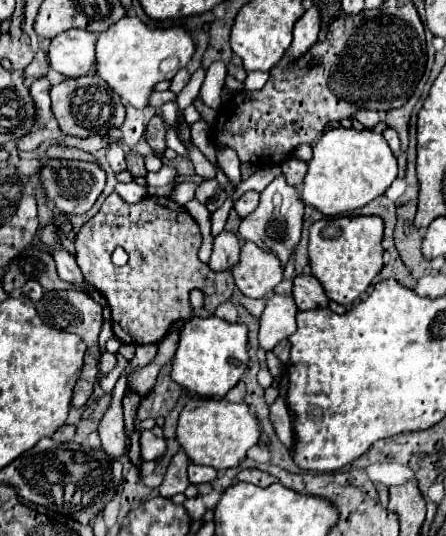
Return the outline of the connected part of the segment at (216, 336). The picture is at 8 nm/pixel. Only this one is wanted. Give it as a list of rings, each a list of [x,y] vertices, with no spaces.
[[[216,315],[210,317],[192,317],[184,323],[180,331],[178,349],[172,359],[172,379],[200,395],[200,397],[224,397],[242,377],[248,363],[248,349],[246,349],[246,335],[248,329],[242,323],[228,323],[218,319]]]

